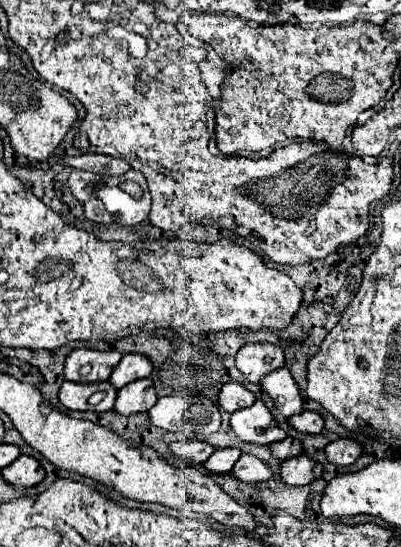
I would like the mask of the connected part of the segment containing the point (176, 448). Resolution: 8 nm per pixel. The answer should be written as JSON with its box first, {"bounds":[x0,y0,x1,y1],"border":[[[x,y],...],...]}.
{"bounds":[168,441,214,463],"border":[[[176,441],[176,443],[170,443],[168,447],[174,457],[186,463],[204,463],[214,453],[214,447],[202,441]]]}

